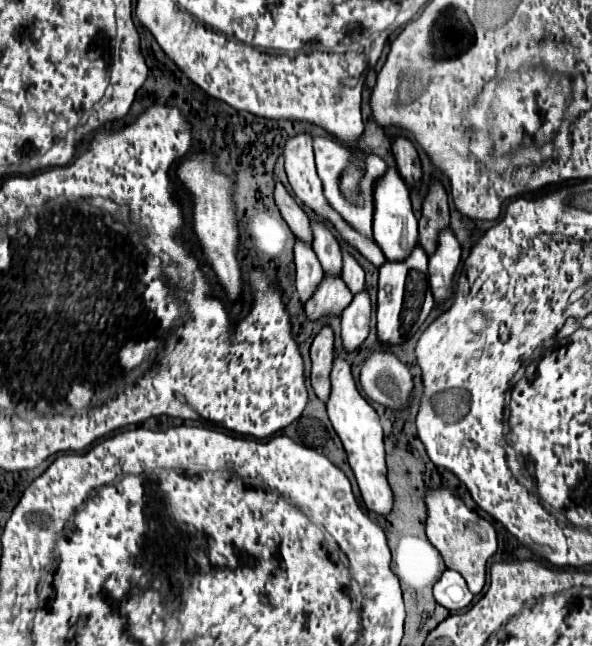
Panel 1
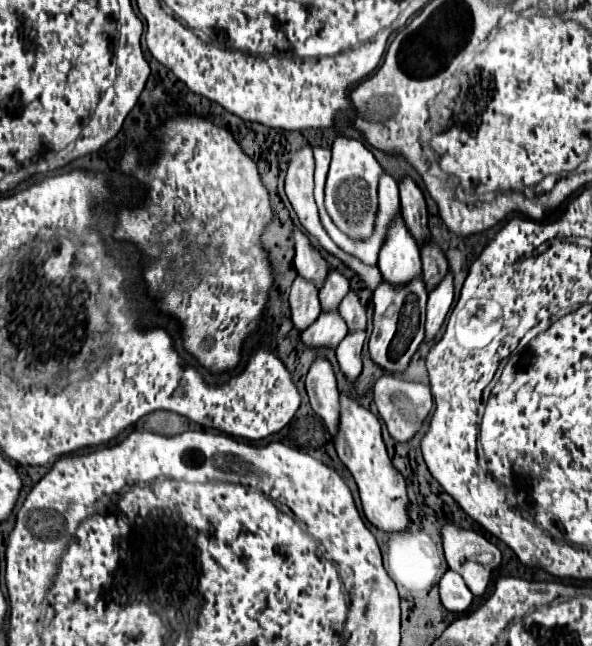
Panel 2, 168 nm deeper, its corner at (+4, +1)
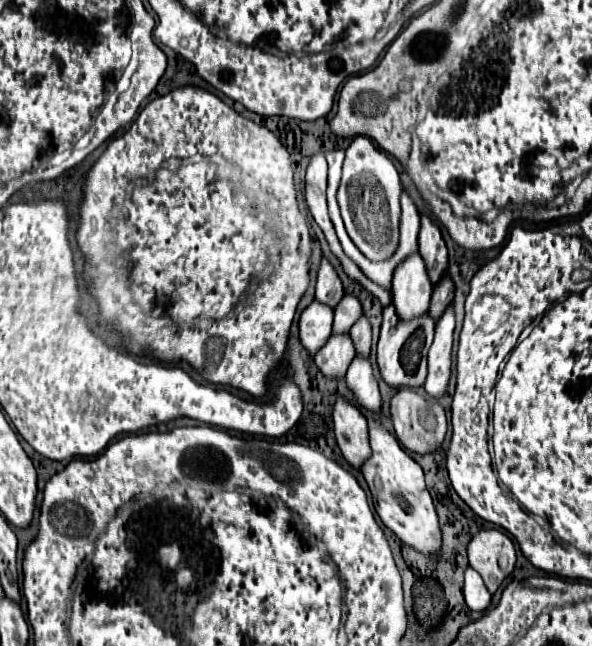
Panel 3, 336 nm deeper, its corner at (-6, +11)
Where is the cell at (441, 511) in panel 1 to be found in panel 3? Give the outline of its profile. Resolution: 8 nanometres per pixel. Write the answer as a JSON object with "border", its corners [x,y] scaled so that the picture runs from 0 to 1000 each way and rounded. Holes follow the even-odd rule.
{"border":[[[814,820],[791,842],[794,876],[818,895],[821,910],[834,920],[872,876],[865,836],[845,820]]]}

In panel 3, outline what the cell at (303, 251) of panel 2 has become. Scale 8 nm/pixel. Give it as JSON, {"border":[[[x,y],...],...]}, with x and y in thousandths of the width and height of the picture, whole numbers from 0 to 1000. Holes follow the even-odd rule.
{"border":[[[544,399],[544,409],[537,415],[537,433],[534,433],[534,464],[557,477],[568,477],[578,458],[581,458],[581,446],[571,424],[564,421],[561,409],[551,399]]]}

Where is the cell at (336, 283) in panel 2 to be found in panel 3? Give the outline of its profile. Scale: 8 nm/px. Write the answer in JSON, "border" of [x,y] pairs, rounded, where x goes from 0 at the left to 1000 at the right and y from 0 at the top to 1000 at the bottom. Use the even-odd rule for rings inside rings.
{"border":[[[584,455],[564,480],[564,514],[568,517],[578,517],[578,514],[588,517],[591,508],[605,498],[605,489],[611,489],[608,467],[598,458]]]}

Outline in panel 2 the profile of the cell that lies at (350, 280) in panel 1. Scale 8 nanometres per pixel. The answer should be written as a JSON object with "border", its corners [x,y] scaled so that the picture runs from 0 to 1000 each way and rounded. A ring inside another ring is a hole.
{"border":[[[591,449],[581,458],[571,480],[574,480],[574,489],[581,492],[581,498],[588,502],[588,511],[618,508],[618,477],[608,471],[608,461],[605,461],[601,449]]]}

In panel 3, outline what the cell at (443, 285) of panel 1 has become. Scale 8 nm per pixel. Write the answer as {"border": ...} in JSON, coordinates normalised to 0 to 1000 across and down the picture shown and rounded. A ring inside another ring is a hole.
{"border":[[[764,474],[736,498],[736,520],[723,545],[723,585],[716,604],[730,616],[747,616],[757,604],[764,579],[764,517],[767,517],[767,480]]]}

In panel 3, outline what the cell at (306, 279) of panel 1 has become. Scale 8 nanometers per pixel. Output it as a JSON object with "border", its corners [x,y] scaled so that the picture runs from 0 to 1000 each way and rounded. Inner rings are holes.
{"border":[[[530,464],[507,489],[507,529],[520,542],[524,554],[551,533],[561,517],[561,480],[551,471]]]}

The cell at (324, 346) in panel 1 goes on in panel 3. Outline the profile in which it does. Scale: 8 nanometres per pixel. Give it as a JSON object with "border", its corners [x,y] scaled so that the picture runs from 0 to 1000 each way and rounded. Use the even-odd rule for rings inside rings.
{"border":[[[571,616],[564,628],[564,672],[581,712],[595,724],[611,728],[611,718],[628,703],[622,684],[622,656],[615,641],[581,616]]]}

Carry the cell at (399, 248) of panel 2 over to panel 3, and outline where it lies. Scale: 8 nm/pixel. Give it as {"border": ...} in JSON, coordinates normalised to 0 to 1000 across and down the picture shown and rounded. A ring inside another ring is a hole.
{"border":[[[696,393],[666,418],[662,455],[666,477],[682,495],[699,495],[699,489],[716,489],[726,474],[730,440],[720,424],[720,412],[709,393]]]}

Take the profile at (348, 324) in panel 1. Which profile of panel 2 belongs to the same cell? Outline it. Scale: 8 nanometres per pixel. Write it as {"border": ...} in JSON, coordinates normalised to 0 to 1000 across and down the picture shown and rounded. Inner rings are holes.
{"border":[[[598,511],[598,514],[588,514],[581,526],[568,536],[568,554],[571,554],[574,573],[588,582],[591,591],[598,591],[611,576],[608,545],[611,545],[615,526],[618,526],[618,514]]]}

